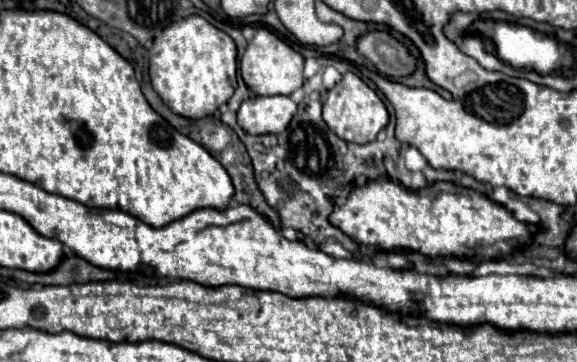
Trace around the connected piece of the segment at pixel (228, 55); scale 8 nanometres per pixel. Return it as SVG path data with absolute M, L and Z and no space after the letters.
M201 16L167 26L149 50L149 76L155 92L175 114L191 120L213 114L233 96L237 71L235 42Z

